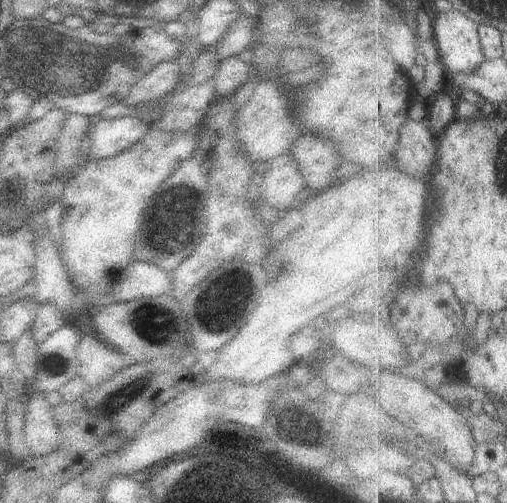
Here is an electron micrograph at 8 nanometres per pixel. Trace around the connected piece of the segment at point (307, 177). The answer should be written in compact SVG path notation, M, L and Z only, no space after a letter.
M302 129L288 153L294 159L305 187L314 195L326 191L338 177L336 171L340 166L340 155L328 139Z

